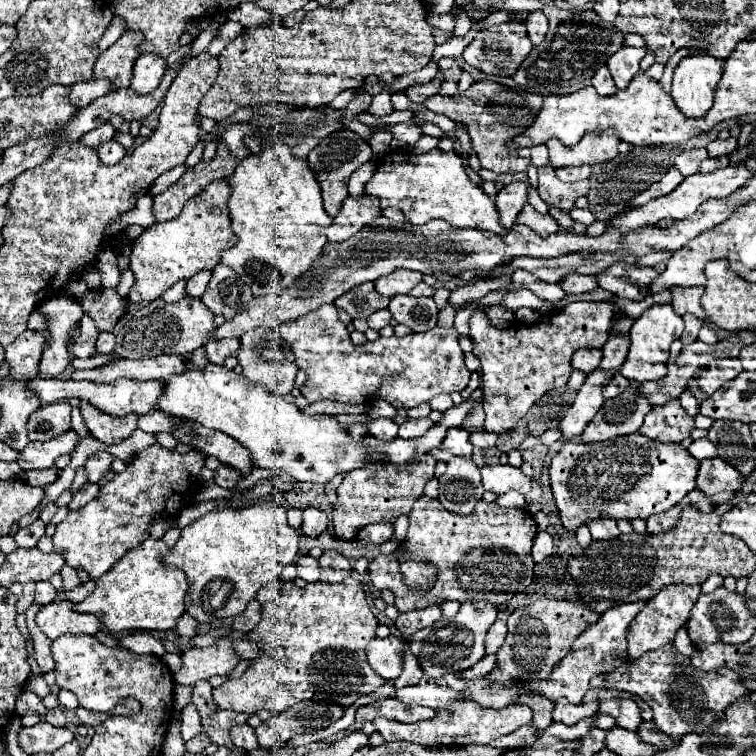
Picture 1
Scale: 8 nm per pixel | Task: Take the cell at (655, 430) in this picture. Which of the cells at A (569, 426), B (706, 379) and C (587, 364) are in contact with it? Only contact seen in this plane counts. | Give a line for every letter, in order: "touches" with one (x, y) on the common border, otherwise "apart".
A: apart
B: apart
C: apart

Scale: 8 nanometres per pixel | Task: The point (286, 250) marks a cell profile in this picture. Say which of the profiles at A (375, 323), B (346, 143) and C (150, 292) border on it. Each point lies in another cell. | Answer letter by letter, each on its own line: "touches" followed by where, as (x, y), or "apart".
A: apart
B: touches (319, 189)
C: touches (230, 221)

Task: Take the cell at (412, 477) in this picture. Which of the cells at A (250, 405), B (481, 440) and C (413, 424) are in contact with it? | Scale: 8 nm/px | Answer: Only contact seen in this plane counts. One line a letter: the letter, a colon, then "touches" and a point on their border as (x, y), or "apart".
A: touches (398, 466)
B: apart
C: apart

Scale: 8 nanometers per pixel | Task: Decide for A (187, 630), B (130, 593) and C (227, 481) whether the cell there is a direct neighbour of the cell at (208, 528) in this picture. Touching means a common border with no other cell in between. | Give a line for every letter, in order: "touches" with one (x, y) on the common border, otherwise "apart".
A: touches (192, 617)
B: touches (184, 575)
C: apart

